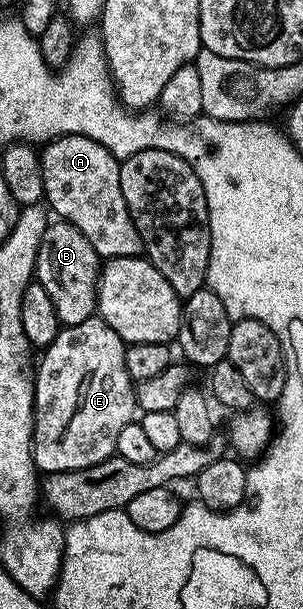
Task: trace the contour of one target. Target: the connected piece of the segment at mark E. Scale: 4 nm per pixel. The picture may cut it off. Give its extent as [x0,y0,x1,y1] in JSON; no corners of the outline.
[31,316,137,475]

